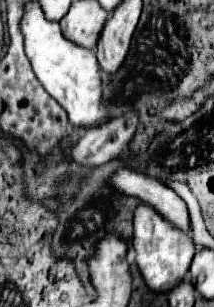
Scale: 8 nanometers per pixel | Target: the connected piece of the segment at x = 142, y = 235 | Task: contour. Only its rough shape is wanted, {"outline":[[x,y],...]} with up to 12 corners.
{"outline":[[147,203],[133,217],[137,267],[153,291],[185,279],[193,239]]}

